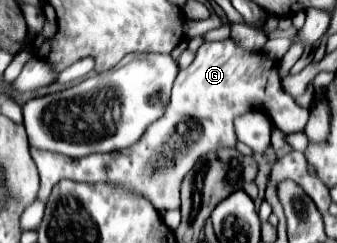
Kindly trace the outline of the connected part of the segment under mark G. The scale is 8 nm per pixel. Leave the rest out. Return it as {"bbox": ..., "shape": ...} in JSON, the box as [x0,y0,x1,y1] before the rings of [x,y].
{"bbox":[30,39,308,211],"shape":[[[230,39],[204,43],[196,53],[194,63],[178,73],[178,79],[172,87],[172,101],[166,107],[164,117],[152,123],[142,139],[128,149],[70,159],[66,155],[30,147],[32,159],[40,171],[38,199],[48,201],[52,187],[60,179],[72,179],[82,183],[110,183],[124,187],[150,199],[158,211],[180,209],[182,177],[202,155],[236,146],[233,123],[238,115],[246,113],[246,105],[250,109],[266,109],[282,133],[302,131],[308,123],[308,111],[298,107],[294,99],[282,89],[278,63],[266,59],[266,55],[254,53],[262,51],[242,51]]]}

